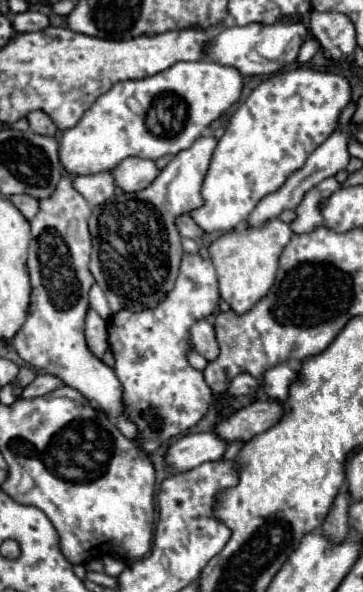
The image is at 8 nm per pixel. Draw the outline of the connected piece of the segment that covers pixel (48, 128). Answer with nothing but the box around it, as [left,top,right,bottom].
[27,111,57,137]

